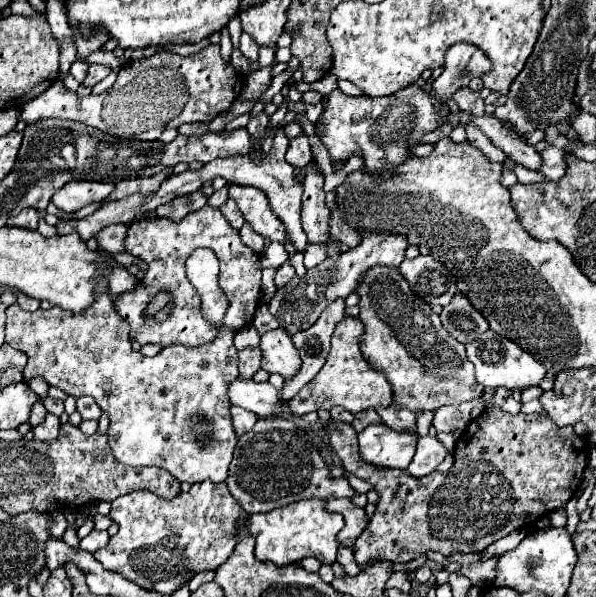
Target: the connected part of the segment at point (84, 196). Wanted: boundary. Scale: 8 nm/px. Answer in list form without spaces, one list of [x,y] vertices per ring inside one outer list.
[[[69,181],[53,195],[51,201],[57,205],[57,209],[61,209],[65,213],[75,213],[89,203],[103,201],[111,191],[113,191],[111,183]]]

